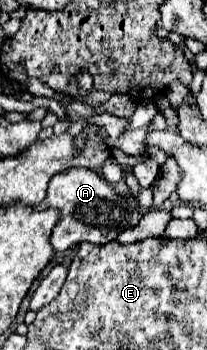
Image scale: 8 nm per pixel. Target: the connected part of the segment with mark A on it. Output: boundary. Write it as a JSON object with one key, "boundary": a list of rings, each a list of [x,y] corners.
{"boundary":[[[68,169],[52,177],[48,185],[48,195],[42,203],[60,211],[60,219],[50,237],[50,243],[56,253],[62,253],[82,241],[104,245],[116,239],[120,231],[134,227],[142,217],[140,207],[132,197],[120,195],[98,173],[90,169]]]}

